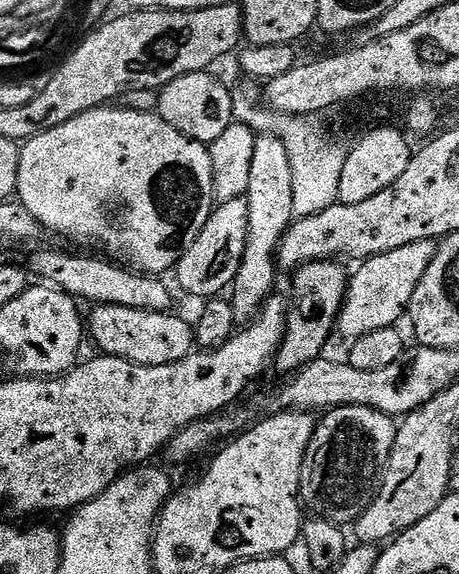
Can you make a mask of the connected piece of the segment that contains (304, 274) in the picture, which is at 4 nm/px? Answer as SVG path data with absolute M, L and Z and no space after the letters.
M335 260L312 262L294 271L295 287L289 297L289 313L287 316L287 331L283 333L283 343L275 353L275 362L283 376L296 370L302 370L310 362L315 361L324 353L327 341L332 340L336 329L336 318L342 308L343 298L347 294L349 281L348 271L342 270Z

